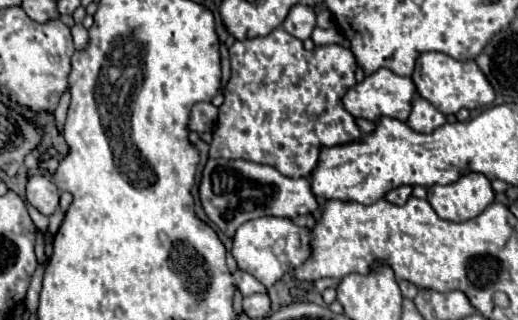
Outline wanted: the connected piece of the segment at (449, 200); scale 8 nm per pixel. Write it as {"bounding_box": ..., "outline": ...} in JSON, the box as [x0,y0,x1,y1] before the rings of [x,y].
{"bounding_box":[427,173,495,221],"outline":[[[483,173],[461,175],[455,183],[433,185],[427,189],[427,201],[441,219],[469,221],[495,201],[491,181]]]}

